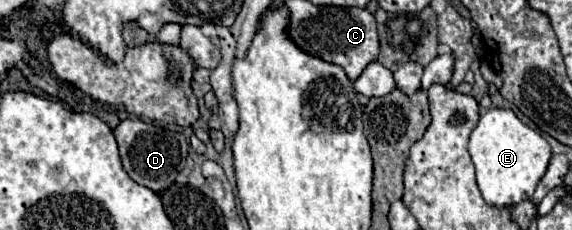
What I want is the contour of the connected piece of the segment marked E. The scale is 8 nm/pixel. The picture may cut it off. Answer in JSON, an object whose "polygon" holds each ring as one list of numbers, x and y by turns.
{"polygon":[[489,109,485,115,481,115,475,131,471,133,469,155,475,163,477,185,483,193,483,199,489,205,505,207,533,197,537,181,547,171,551,147,541,133,521,123,511,109]]}

